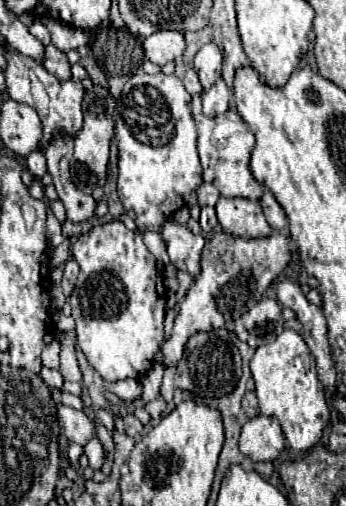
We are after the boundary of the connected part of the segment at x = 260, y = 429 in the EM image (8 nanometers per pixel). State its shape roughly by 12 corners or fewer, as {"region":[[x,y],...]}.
{"region":[[270,416],[242,426],[240,450],[252,462],[274,462],[284,432]]}

